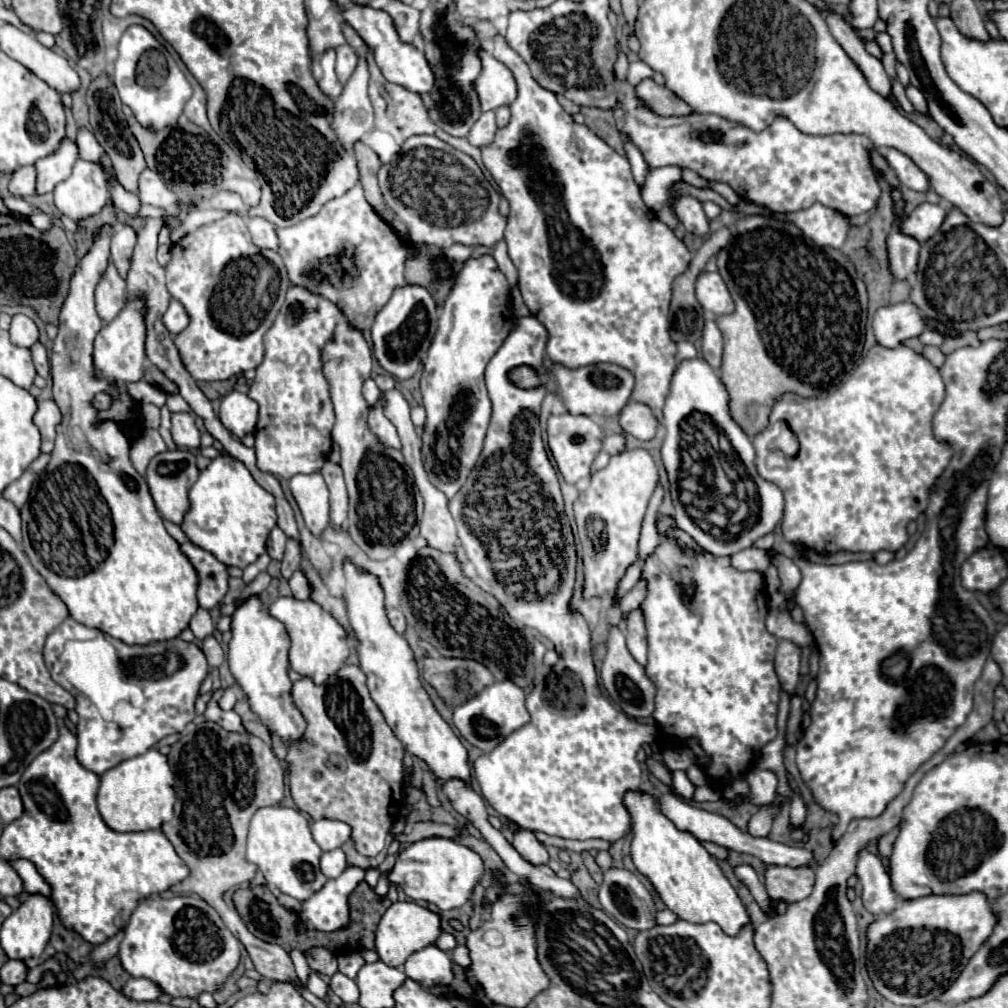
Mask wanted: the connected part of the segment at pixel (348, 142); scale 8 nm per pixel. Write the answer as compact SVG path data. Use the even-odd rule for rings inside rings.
M343 21L343 33L345 33L345 39L347 43L355 49L357 57L359 57L359 63L351 75L351 79L347 81L347 85L343 87L343 93L337 97L335 101L335 117L333 117L333 129L337 133L337 137L341 139L343 147L345 149L351 149L371 127L373 127L373 107L371 107L371 101L369 101L369 95L367 95L367 85L369 85L369 71L367 71L367 61L365 61L365 55L363 55L363 47L365 41L359 37L359 33L355 33L355 29Z

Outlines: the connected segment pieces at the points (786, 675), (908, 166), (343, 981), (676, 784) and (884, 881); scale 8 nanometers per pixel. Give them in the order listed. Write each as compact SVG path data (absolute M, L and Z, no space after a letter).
M779 641L777 653L775 653L775 671L781 683L781 689L785 689L789 695L797 693L797 681L799 681L799 663L801 661L801 647L793 641Z
M889 149L887 155L885 155L887 163L891 165L891 169L897 173L899 177L899 183L903 187L909 187L913 191L931 191L931 185L929 185L929 177L901 151L897 149Z
M335 973L335 975L331 977L329 987L333 989L335 995L341 997L343 1003L357 1003L357 999L359 999L359 989L357 989L355 981L349 979L349 977L343 975L343 973Z
M673 771L673 789L685 799L691 799L695 793L695 785L689 781L685 771Z
M861 849L857 855L857 871L863 885L863 905L875 915L891 913L897 907L899 895L891 887L891 877L887 867L881 863L879 855L871 853L869 849Z

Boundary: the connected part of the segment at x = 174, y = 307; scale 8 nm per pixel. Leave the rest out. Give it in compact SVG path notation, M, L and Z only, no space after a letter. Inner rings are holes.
M171 299L169 309L167 309L165 315L163 315L163 323L165 323L165 327L167 327L173 335L177 335L177 333L181 333L181 331L189 325L189 315L187 315L185 307L183 307L179 301Z

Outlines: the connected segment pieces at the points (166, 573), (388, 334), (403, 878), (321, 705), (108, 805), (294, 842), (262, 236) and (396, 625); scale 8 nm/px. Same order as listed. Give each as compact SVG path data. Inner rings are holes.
M103 225L93 239L93 245L89 251L79 259L73 277L71 277L71 289L69 295L63 303L61 309L61 323L59 323L59 333L53 341L53 351L51 351L51 375L53 375L53 399L59 405L63 413L63 421L57 425L57 439L55 439L55 449L51 453L51 463L47 465L45 473L37 475L37 481L33 485L31 501L29 507L37 509L35 519L39 523L39 531L43 535L43 541L49 545L49 557L43 559L31 559L37 567L37 571L43 575L47 585L63 599L63 603L69 609L69 615L83 623L85 627L95 627L101 629L103 633L121 639L127 645L147 645L153 641L165 641L165 639L175 639L181 635L181 631L189 625L189 619L197 613L199 603L197 603L197 585L199 577L187 555L181 551L179 543L165 531L163 519L159 513L155 513L155 503L149 493L147 481L135 471L131 459L129 459L129 441L125 435L119 431L116 423L104 421L99 426L95 425L97 409L91 403L93 395L109 389L109 383L101 377L95 375L95 369L89 365L89 357L93 357L93 339L103 327L103 321L99 319L93 303L93 293L107 271L109 265L109 243L113 237L113 227ZM67 465L83 465L83 469L97 481L99 493L105 497L111 517L113 517L113 527L115 527L115 545L109 551L107 559L99 563L95 569L89 569L87 555L83 551L83 541L79 537L79 531L75 531L73 519L69 519L69 525L63 523L53 523L49 517L51 515L65 515L65 493L69 493L67 485ZM123 475L129 475L131 479L137 481L137 491L131 491Z
M405 285L393 293L389 303L377 313L375 323L371 327L373 353L377 363L397 379L411 379L427 355L431 339L435 337L439 321L439 309L431 297L431 293L417 285Z
M429 837L405 847L397 855L397 863L393 871L387 875L387 879L389 883L401 885L411 899L415 901L423 899L447 911L447 909L463 907L471 899L473 889L481 881L483 873L485 873L483 859L475 851L451 839Z
M343 665L337 675L329 677L323 685L315 685L311 677L301 677L297 683L293 683L291 693L307 721L307 731L301 743L291 743L287 751L287 761L291 763L289 787L297 807L309 813L313 819L329 817L349 823L353 827L351 839L355 841L357 851L361 855L375 857L383 851L391 825L403 803L405 749L387 725L383 713L379 713L375 701L371 701L365 679L367 677L359 665Z
M149 749L143 755L121 761L101 775L101 787L97 795L97 807L103 821L113 831L147 831L159 829L173 817L175 805L175 777L167 763L167 757L157 749Z
M277 805L263 807L253 815L247 837L247 861L255 863L267 883L273 883L281 893L299 901L317 893L327 883L327 877L319 869L319 857L321 849L313 841L309 823L299 811Z
M249 217L247 219L247 227L249 227L253 243L257 247L273 249L273 251L279 249L279 239L275 235L275 227L269 221L265 221L263 217Z
M389 609L387 615L389 615L389 623L391 623L391 627L393 627L397 633L403 635L403 633L405 633L405 617L403 617L403 613L397 611L397 609Z

